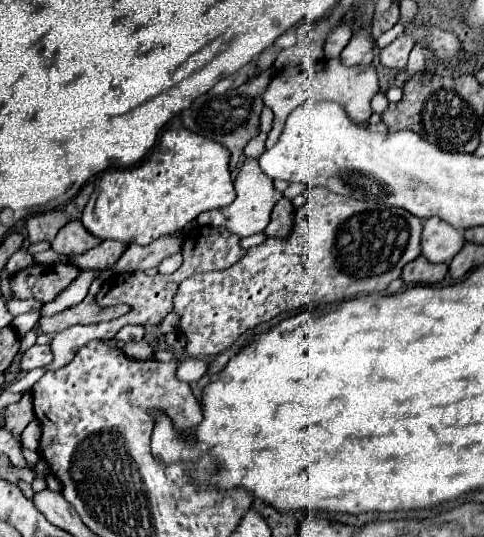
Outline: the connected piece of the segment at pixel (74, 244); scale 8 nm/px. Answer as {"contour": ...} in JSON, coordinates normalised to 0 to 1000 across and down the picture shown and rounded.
{"contour":[[[147,412],[118,434],[114,449],[105,453],[105,464],[126,475],[147,479],[147,475],[167,475],[205,453],[209,453],[209,445],[180,434],[180,426],[171,423],[167,412]]]}

